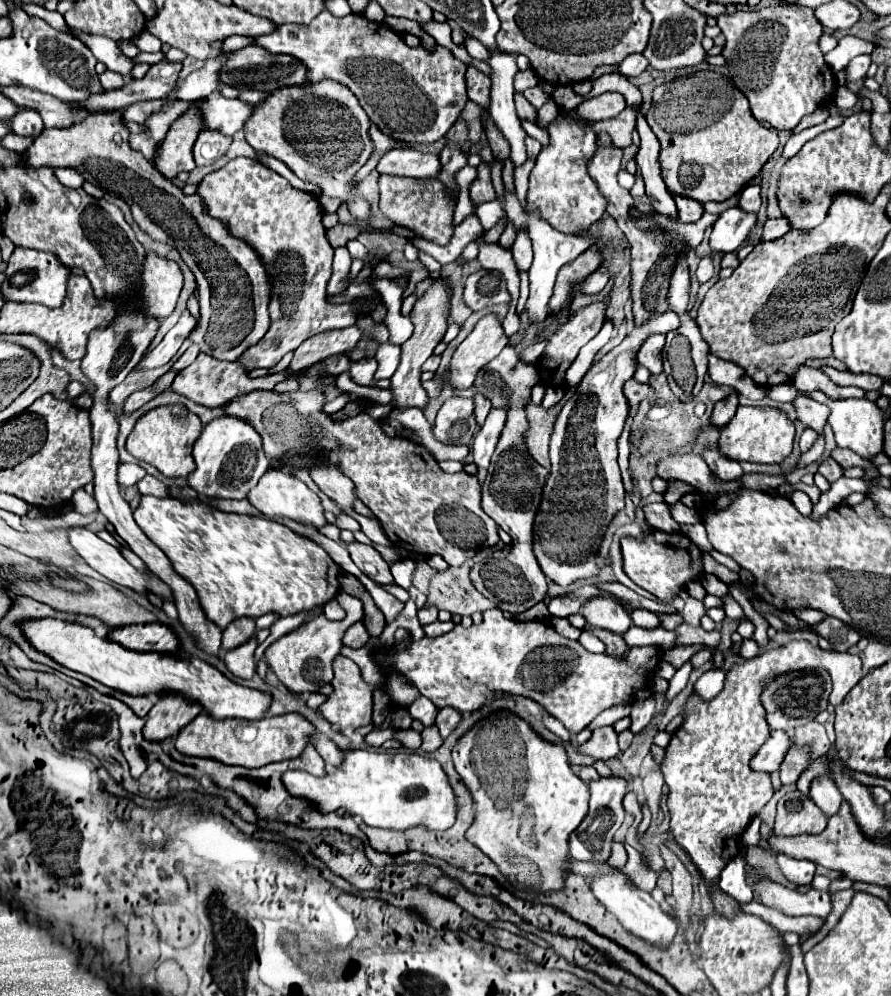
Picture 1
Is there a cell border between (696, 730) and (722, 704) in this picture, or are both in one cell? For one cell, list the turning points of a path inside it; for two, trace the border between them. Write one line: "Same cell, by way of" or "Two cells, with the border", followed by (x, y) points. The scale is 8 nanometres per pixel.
Same cell, by way of (712, 720)

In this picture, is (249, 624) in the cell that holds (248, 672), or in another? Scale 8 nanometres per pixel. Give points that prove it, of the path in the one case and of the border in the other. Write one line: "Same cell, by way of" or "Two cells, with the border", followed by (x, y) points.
Two cells, with the border (221, 652), (235, 650), (237, 647), (243, 646), (245, 643), (247, 643), (249, 639), (255, 638)

